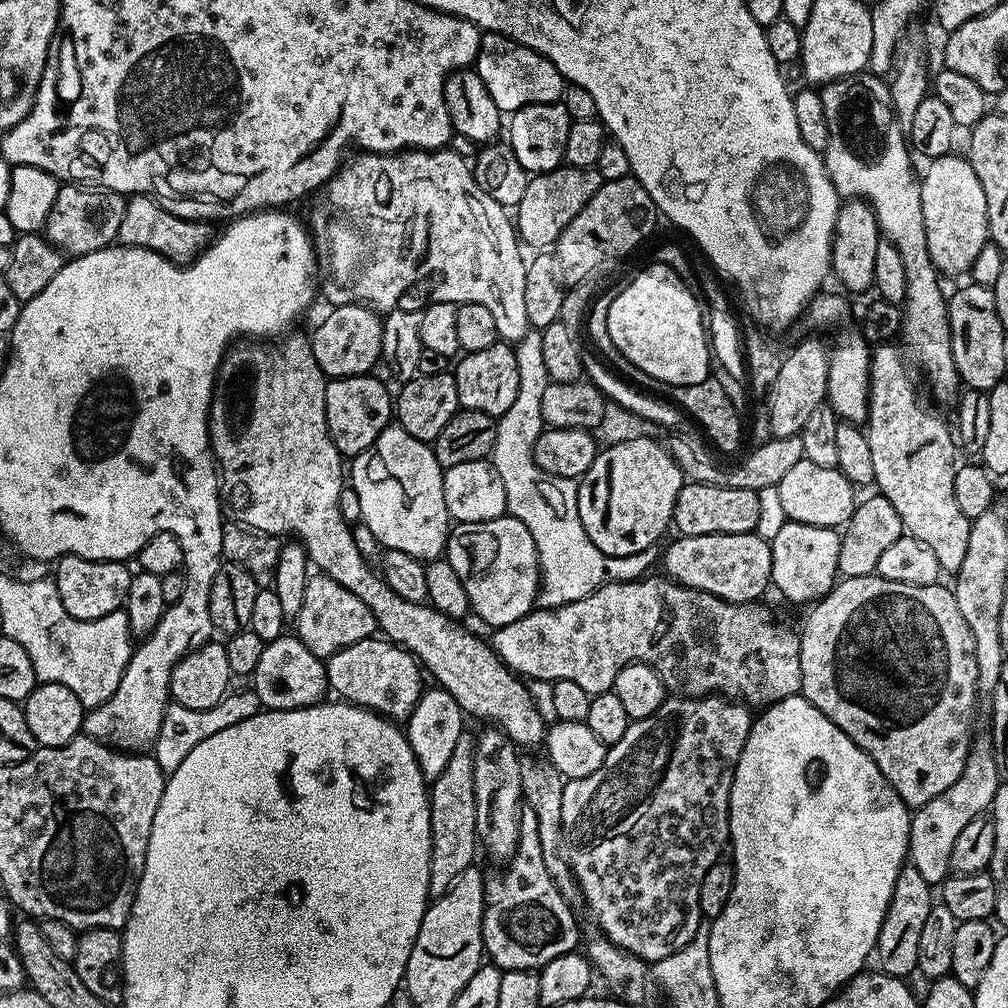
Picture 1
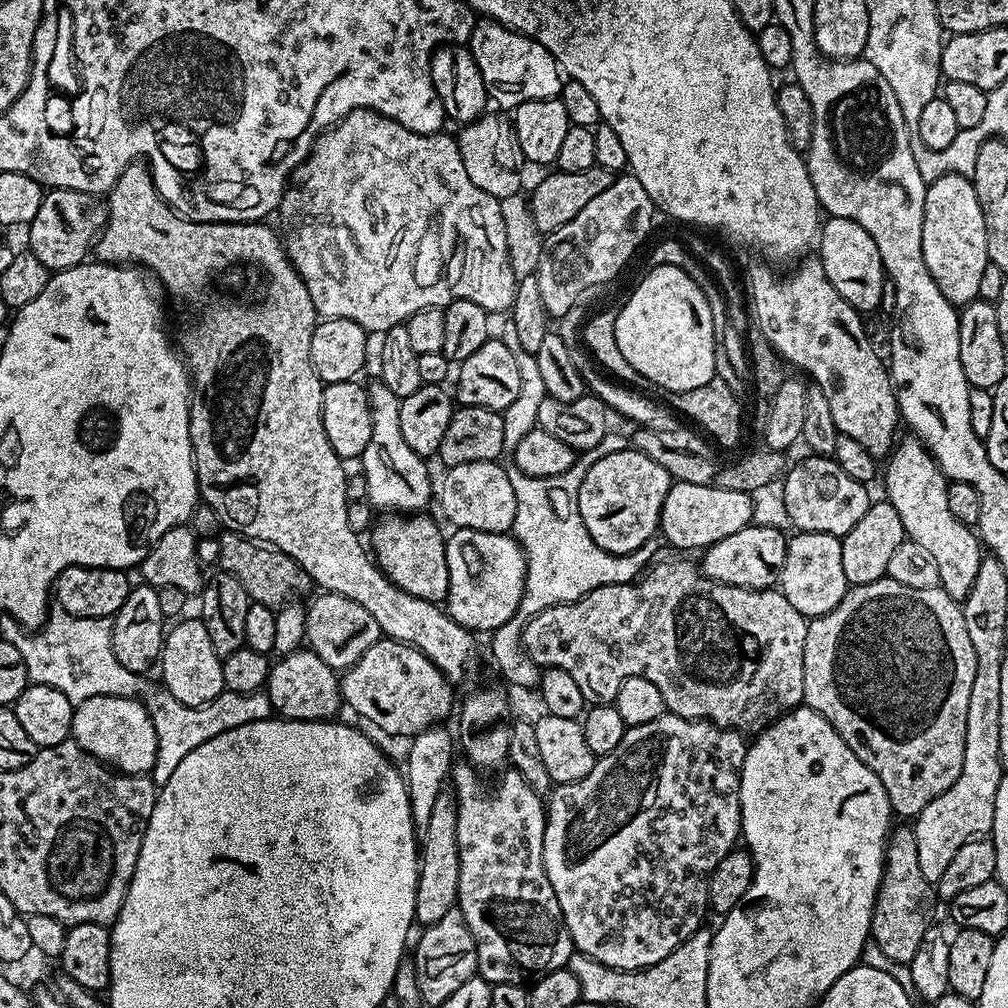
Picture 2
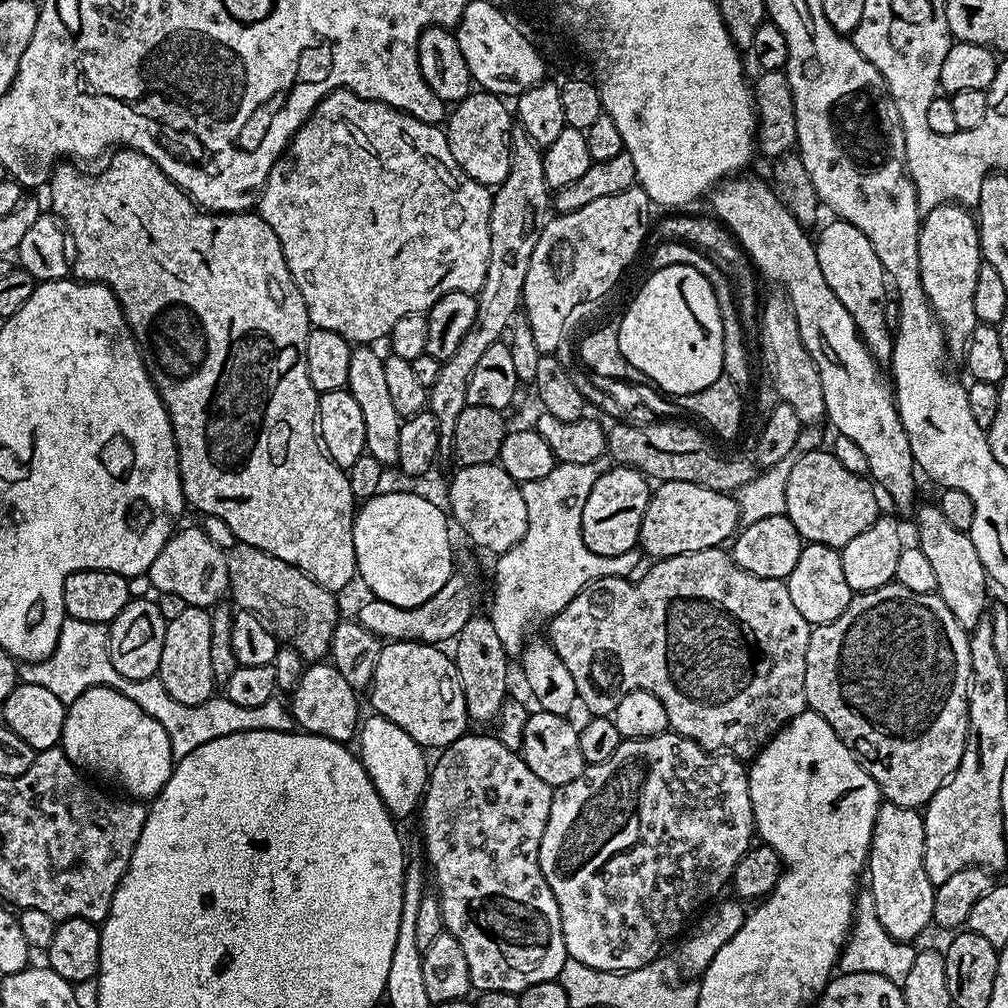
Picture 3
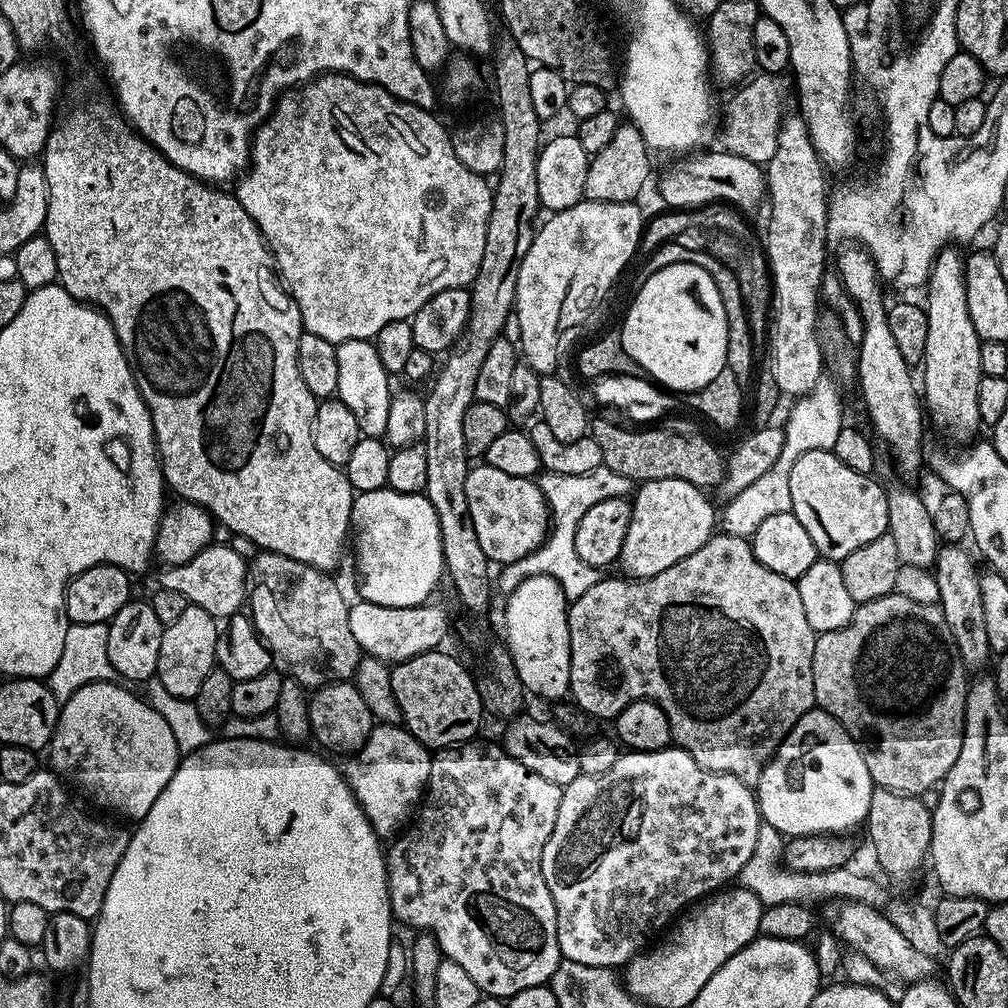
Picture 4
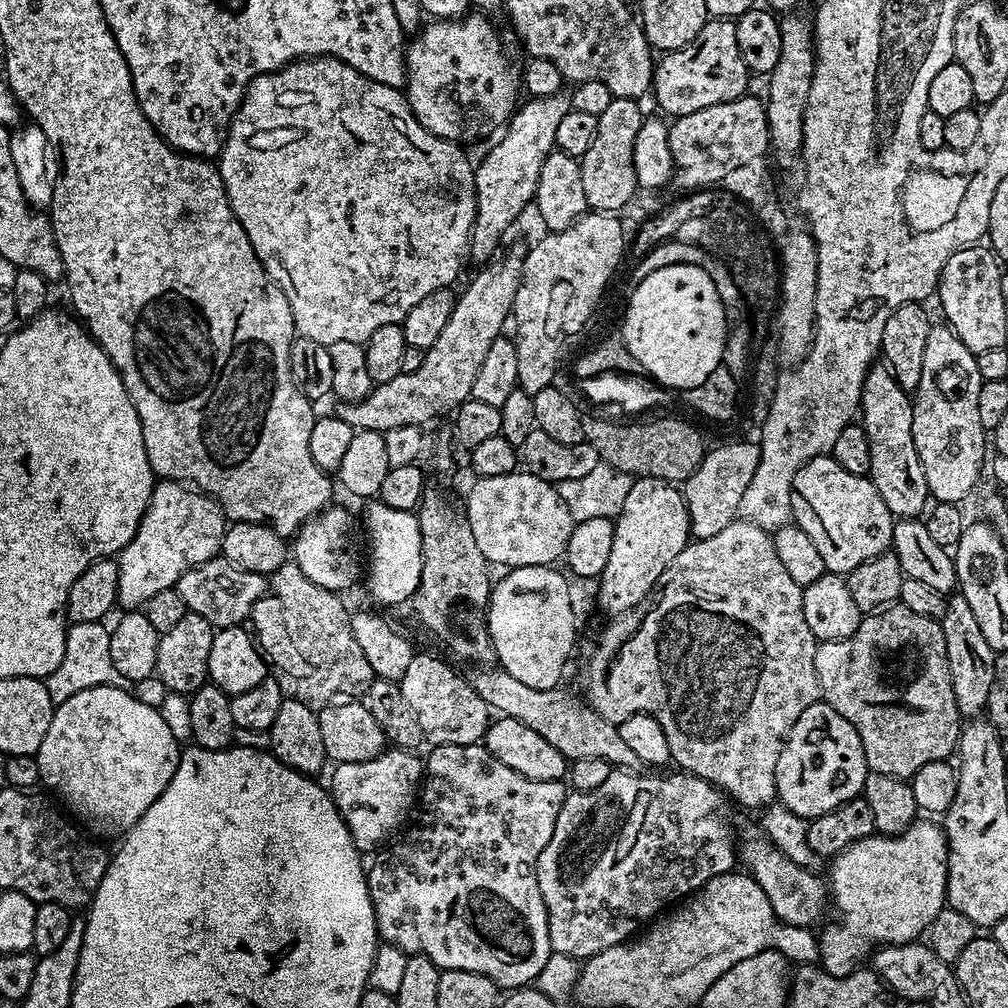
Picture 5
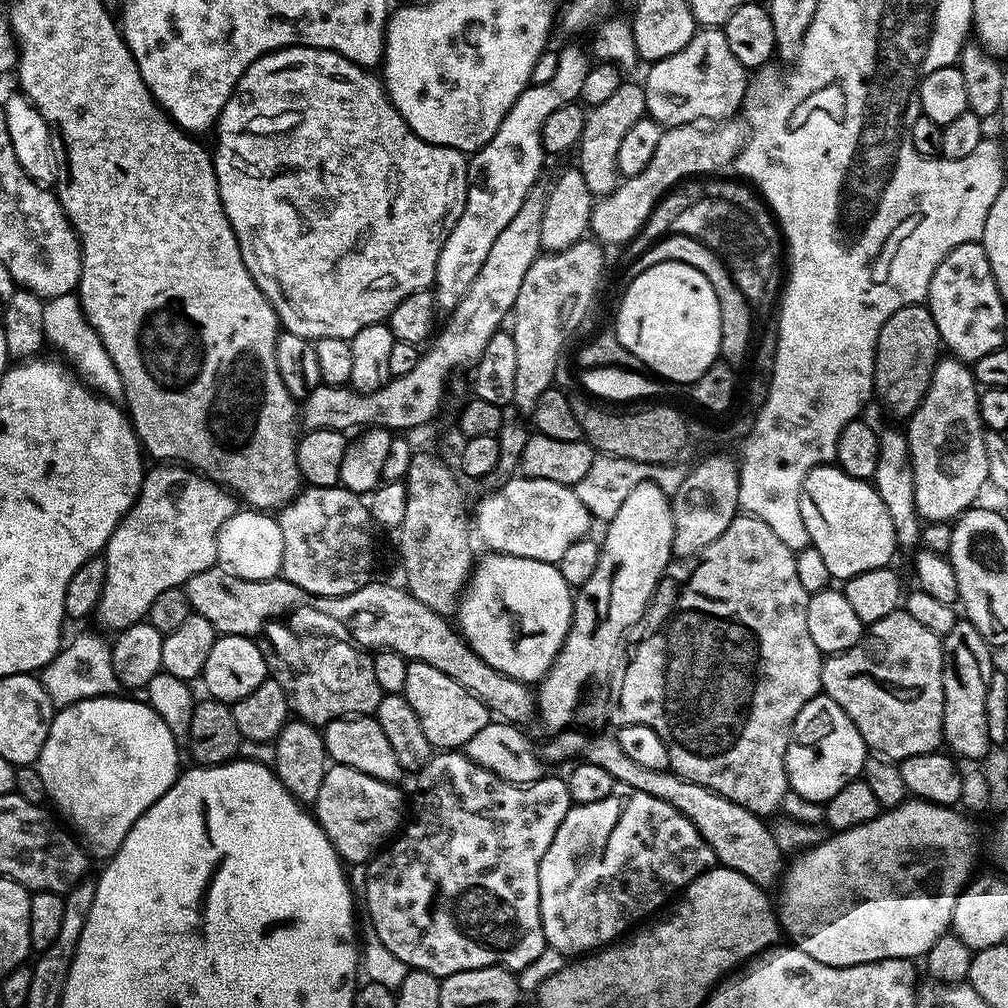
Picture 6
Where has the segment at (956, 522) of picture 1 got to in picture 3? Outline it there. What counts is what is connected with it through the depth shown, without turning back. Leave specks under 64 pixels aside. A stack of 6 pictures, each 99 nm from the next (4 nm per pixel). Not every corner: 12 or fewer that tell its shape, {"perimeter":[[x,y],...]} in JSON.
{"perimeter":[[932,503],[915,513],[936,592],[971,630],[989,607],[988,571],[968,533]]}

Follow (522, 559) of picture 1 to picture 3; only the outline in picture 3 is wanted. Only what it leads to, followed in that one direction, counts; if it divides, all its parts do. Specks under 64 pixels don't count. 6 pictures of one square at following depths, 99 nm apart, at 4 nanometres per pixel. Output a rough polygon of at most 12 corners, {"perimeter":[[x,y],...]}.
{"perimeter":[[452,576],[417,608],[368,598],[358,622],[381,641],[443,645],[477,615],[476,580]]}

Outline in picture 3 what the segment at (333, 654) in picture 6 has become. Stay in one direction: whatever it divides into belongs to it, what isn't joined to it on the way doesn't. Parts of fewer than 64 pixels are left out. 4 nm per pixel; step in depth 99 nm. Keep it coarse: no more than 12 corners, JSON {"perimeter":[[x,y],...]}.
{"perimeter":[[239,542],[229,581],[256,584],[279,639],[304,662],[331,653],[334,593]]}

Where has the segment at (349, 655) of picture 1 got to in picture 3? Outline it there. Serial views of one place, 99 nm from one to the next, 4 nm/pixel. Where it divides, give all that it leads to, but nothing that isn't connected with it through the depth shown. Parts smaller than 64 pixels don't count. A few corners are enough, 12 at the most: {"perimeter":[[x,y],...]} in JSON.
{"perimeter":[[385,643],[371,711],[425,750],[470,727],[455,659]]}

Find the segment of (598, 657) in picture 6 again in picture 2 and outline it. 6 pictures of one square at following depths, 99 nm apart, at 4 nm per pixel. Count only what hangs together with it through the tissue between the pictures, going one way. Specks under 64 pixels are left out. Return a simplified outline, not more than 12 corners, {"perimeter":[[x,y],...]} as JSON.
{"perimeter":[[676,482],[658,532],[703,550],[751,524],[749,493]]}

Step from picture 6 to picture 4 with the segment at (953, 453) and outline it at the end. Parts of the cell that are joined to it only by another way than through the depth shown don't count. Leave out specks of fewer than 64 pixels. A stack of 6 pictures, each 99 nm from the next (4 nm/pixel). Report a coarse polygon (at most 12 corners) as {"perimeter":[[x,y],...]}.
{"perimeter":[[963,255],[928,275],[922,404],[948,440],[982,428],[981,338]]}

